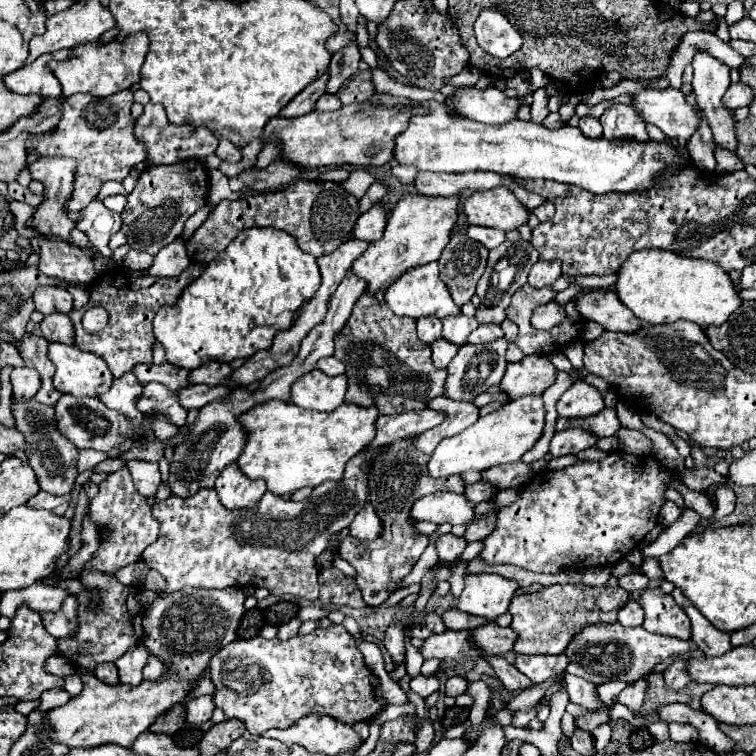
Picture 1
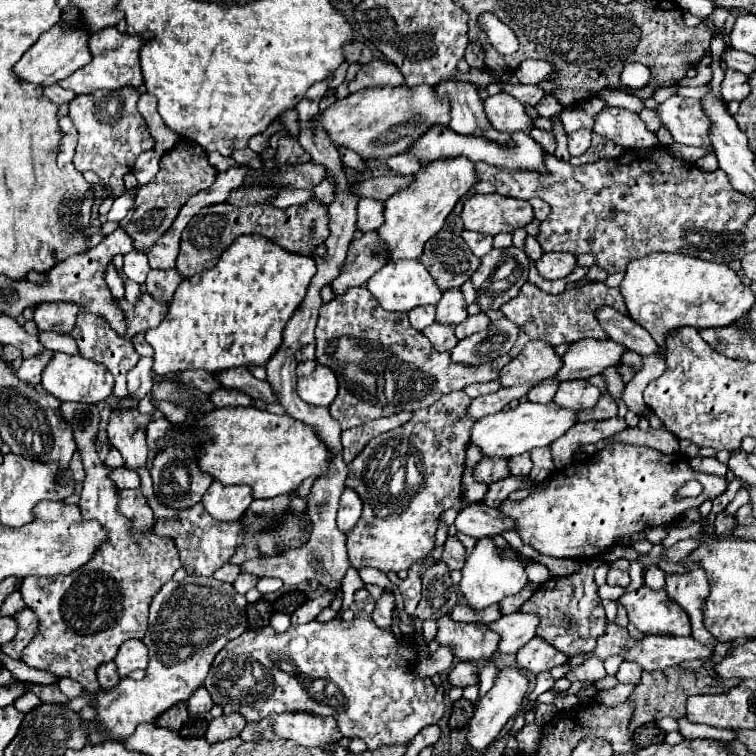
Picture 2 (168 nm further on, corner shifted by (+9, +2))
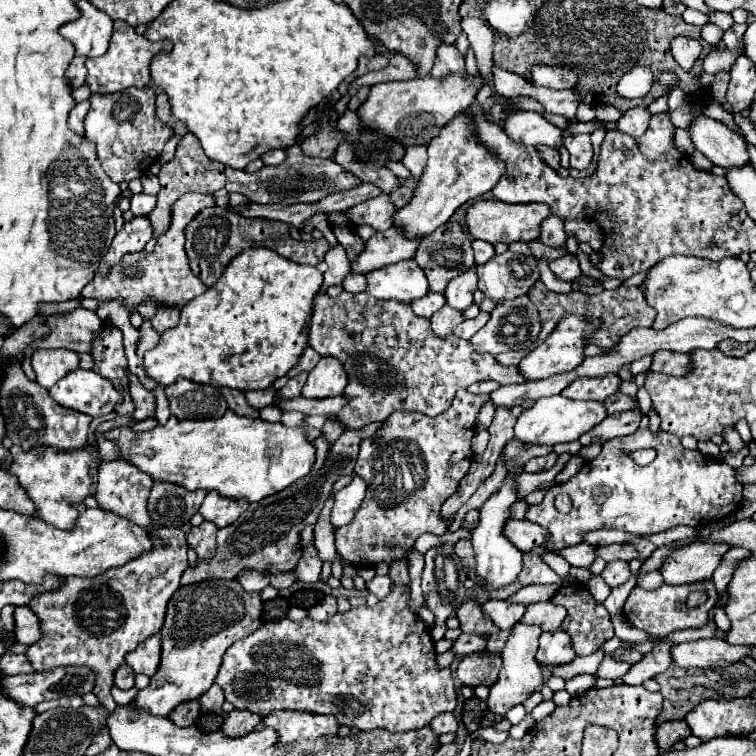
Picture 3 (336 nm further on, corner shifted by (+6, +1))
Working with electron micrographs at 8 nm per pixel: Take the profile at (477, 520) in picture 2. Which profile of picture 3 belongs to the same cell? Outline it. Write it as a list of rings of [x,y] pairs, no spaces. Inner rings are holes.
[[[509,520],[505,526],[505,536],[521,550],[533,550],[537,546],[545,544],[545,538],[549,534],[545,534],[545,528],[529,522],[529,520]]]

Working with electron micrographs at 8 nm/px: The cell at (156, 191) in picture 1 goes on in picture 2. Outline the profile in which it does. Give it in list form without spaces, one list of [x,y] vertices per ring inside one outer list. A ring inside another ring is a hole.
[[[180,139],[178,145],[172,151],[162,155],[160,165],[162,165],[160,175],[154,181],[142,185],[136,191],[134,207],[118,223],[120,229],[124,229],[130,235],[130,239],[134,243],[134,251],[140,251],[140,253],[148,253],[152,249],[152,245],[170,229],[170,225],[174,223],[174,219],[180,213],[182,205],[192,195],[208,189],[216,181],[216,173],[218,173],[208,163],[206,151],[200,145],[194,145],[194,141],[188,141],[188,139]]]

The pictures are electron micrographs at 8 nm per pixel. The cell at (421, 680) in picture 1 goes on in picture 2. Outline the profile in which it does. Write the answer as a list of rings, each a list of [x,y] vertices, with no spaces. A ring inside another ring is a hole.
[[[438,647],[438,651],[436,651],[432,657],[418,661],[416,673],[418,673],[420,677],[434,677],[434,675],[438,675],[438,673],[450,671],[452,663],[454,663],[454,653],[452,653],[452,649],[448,649],[448,647]]]

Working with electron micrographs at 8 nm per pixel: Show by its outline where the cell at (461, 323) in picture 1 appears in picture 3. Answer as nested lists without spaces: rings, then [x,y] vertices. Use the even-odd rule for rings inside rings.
[[[467,270],[465,274],[453,278],[445,288],[445,298],[449,306],[457,310],[465,310],[473,304],[473,292],[477,290],[477,274],[475,270]]]

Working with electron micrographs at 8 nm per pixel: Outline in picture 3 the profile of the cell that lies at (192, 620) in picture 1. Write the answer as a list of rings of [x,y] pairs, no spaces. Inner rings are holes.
[[[207,580],[179,588],[169,600],[161,628],[161,666],[157,674],[151,676],[151,684],[139,690],[135,704],[149,708],[151,714],[167,716],[175,706],[197,700],[213,686],[225,650],[261,626],[261,612],[261,592],[247,592],[237,580]]]

